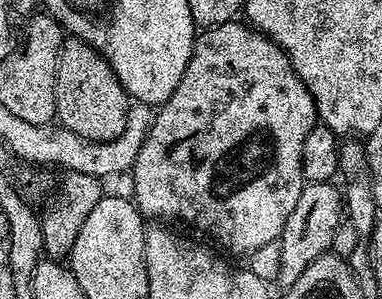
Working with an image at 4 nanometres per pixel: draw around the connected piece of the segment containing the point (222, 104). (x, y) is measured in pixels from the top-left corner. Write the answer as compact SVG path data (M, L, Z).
M241 20L202 29L196 35L191 60L187 64L187 72L183 72L183 80L179 80L179 88L175 88L175 92L171 92L169 99L161 103L159 109L154 113L153 123L147 132L147 140L143 140L143 148L139 148L139 156L131 171L131 177L133 177L132 201L137 203L137 209L146 219L164 220L169 224L186 222L187 225L202 230L206 234L206 236L204 235L206 239L214 238L218 242L216 245L222 251L230 250L231 253L242 254L242 256L254 254L256 250L263 248L263 244L271 244L280 239L283 224L287 224L287 216L291 216L291 212L295 209L303 185L301 176L303 140L307 140L307 134L311 132L313 126L318 125L318 122L317 109L311 92L293 73L293 66L289 63L285 51L280 50L266 34L259 33Z

